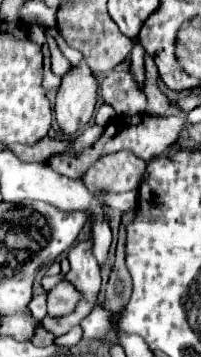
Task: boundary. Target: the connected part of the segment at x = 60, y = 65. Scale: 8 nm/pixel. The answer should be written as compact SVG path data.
M26 23L28 27L40 27L42 31L44 31L44 35L46 35L46 39L48 39L48 45L50 45L50 53L52 53L52 71L56 73L56 75L64 75L68 69L70 69L70 61L68 59L64 59L64 55L62 55L62 51L58 49L58 45L56 45L56 39L52 37L52 35L48 35L48 27L44 27L44 23Z

